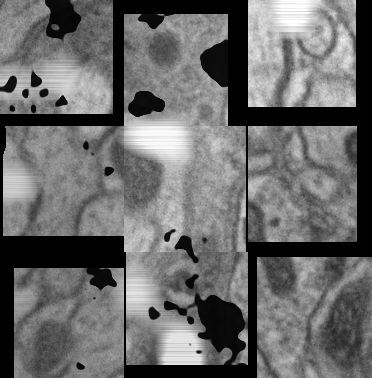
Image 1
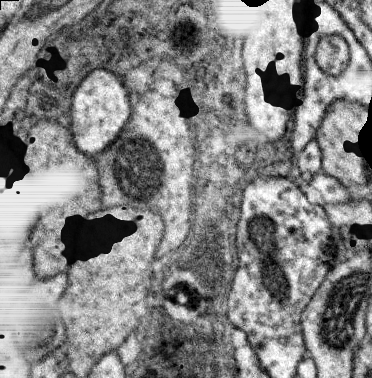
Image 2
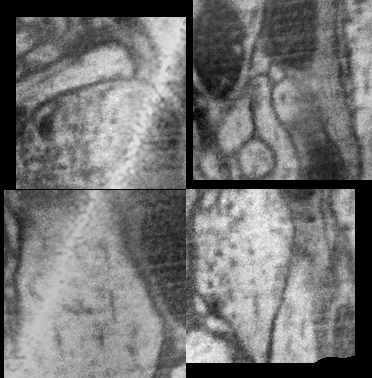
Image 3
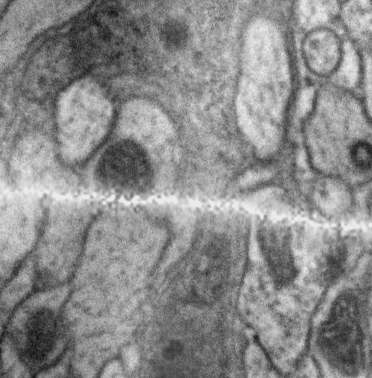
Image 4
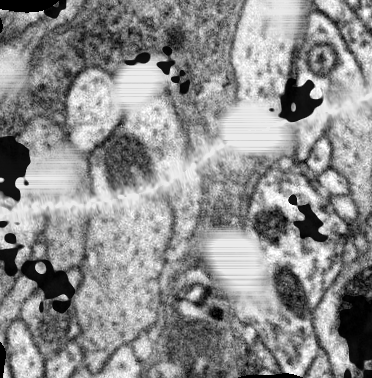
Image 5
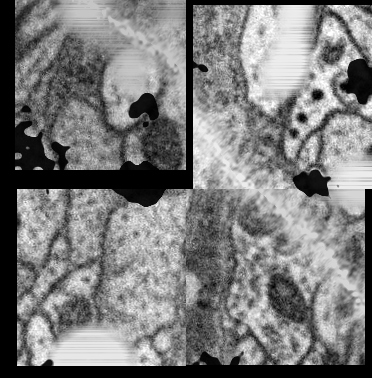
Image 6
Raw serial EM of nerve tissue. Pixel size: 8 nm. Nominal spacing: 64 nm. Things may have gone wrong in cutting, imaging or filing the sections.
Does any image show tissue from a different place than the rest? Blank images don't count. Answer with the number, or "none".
3

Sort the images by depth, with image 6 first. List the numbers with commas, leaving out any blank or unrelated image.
6, 5, 2, 1, 4

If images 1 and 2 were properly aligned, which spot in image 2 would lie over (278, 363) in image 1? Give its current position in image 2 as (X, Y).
(270, 359)

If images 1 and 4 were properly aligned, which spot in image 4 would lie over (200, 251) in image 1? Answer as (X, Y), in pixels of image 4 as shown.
(213, 251)

